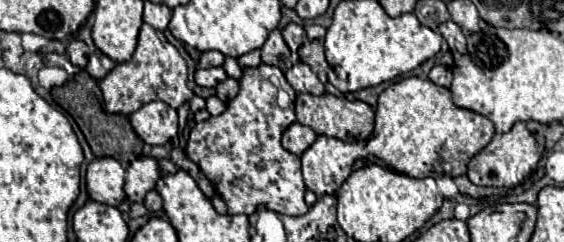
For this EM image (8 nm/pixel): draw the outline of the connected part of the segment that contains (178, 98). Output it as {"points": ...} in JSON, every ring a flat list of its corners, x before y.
{"points":[[143,24,139,32,139,44,129,62,117,64,101,82,99,88,103,92,105,110,121,116,129,116,139,110,143,104,161,100,171,108,179,108,189,102,193,92,187,88,187,64,179,50,167,42,153,26]]}

